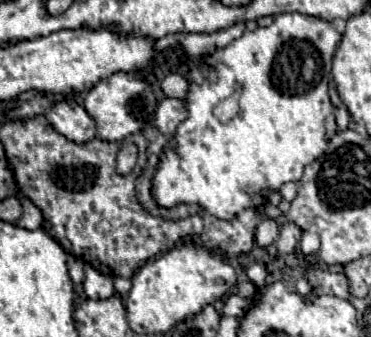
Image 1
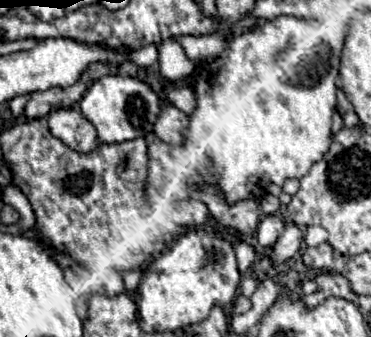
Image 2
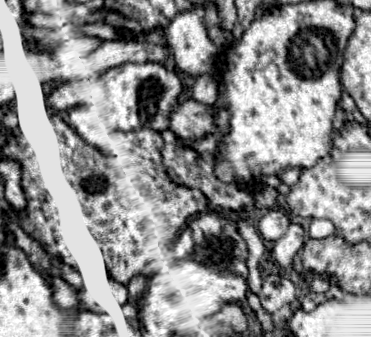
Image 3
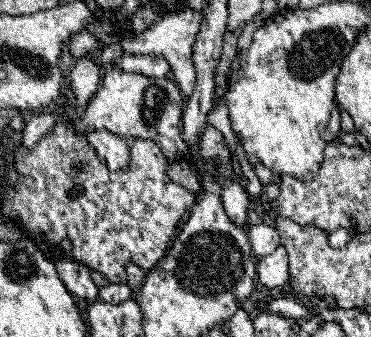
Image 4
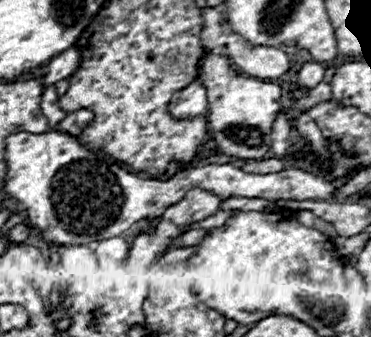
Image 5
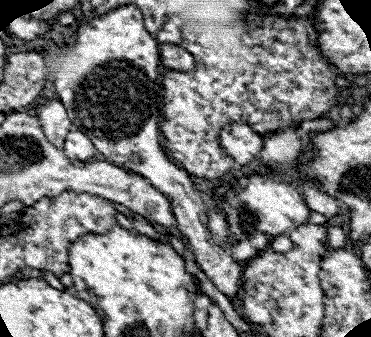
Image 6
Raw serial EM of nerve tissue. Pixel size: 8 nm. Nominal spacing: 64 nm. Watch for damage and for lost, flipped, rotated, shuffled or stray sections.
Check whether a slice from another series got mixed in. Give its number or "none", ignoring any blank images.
none

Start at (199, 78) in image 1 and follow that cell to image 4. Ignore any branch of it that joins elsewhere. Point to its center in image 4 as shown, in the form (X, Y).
(281, 95)

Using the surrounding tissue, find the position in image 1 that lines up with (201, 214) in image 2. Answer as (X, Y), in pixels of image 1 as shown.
(196, 219)

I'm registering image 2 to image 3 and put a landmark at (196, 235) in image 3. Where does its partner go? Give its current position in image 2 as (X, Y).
(192, 241)

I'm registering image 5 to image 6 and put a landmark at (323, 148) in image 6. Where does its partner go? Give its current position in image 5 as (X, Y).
(228, 37)

